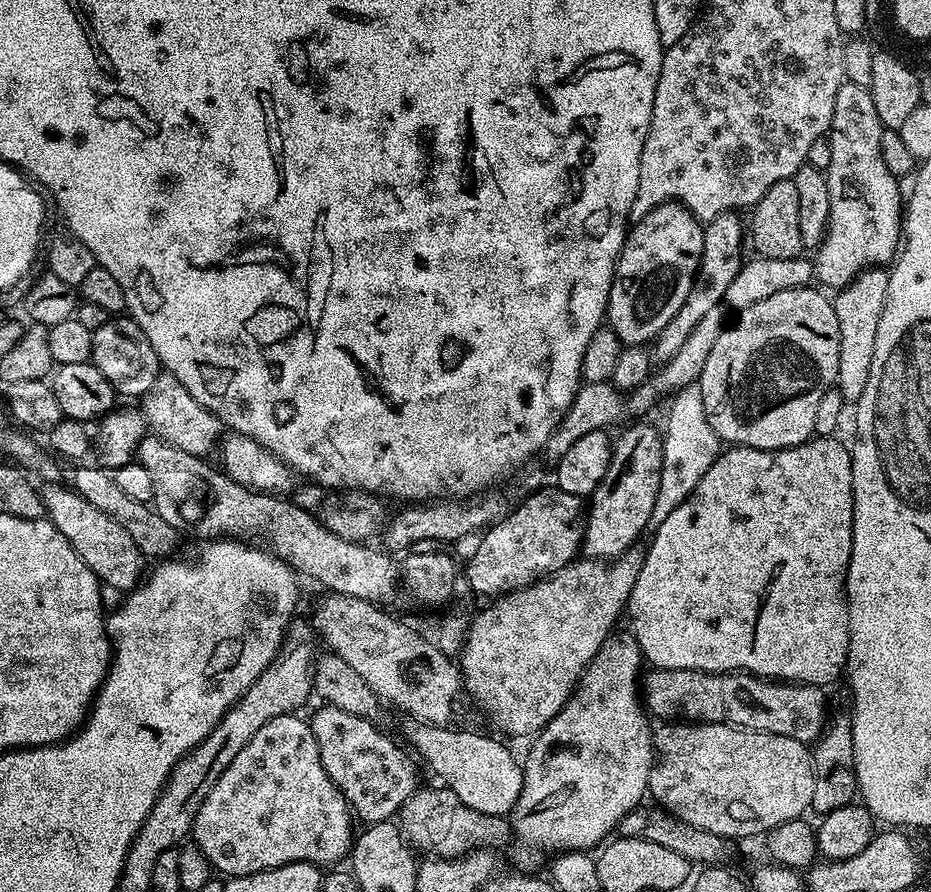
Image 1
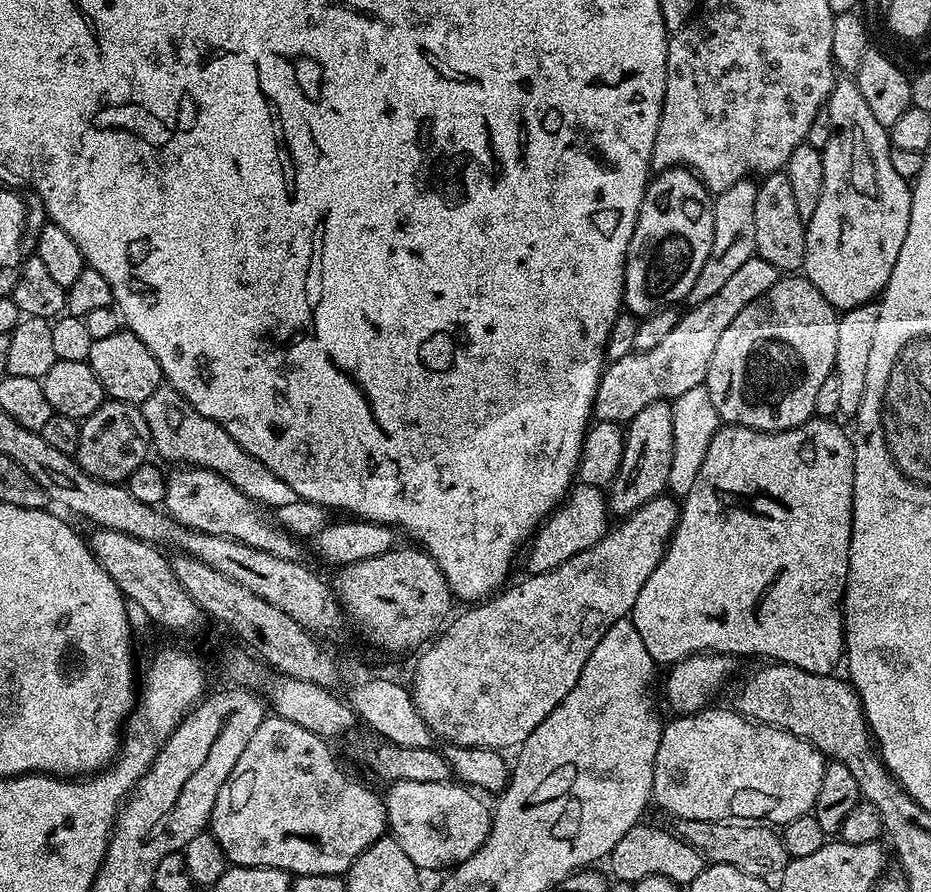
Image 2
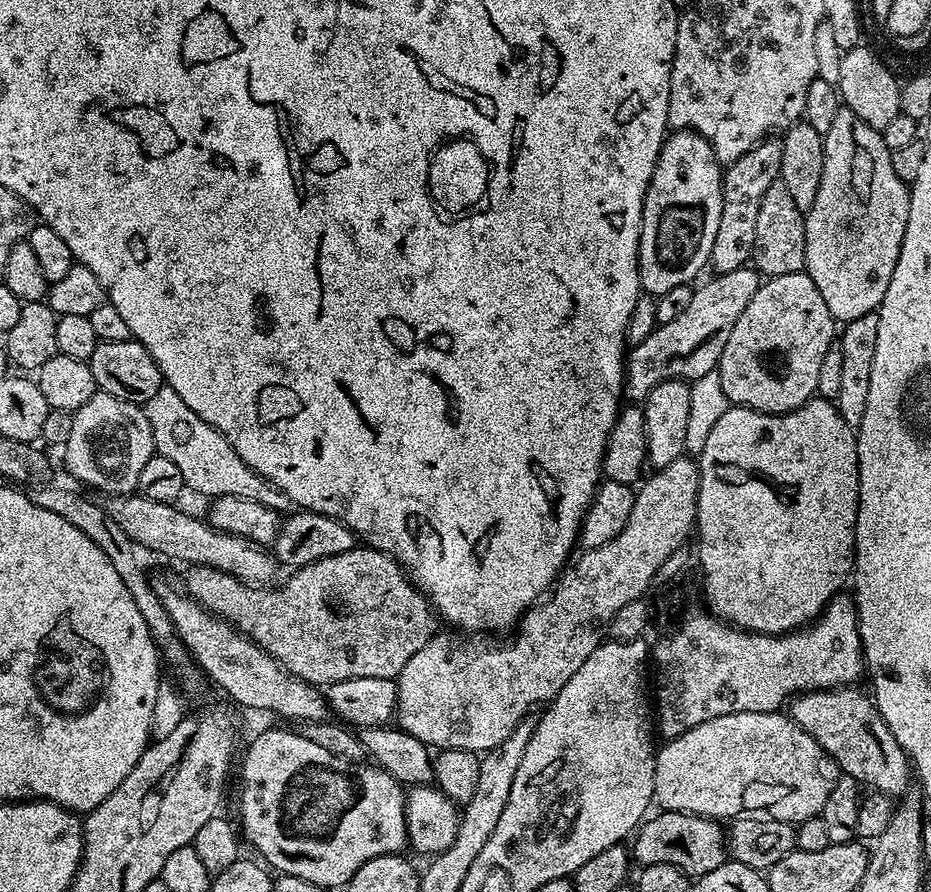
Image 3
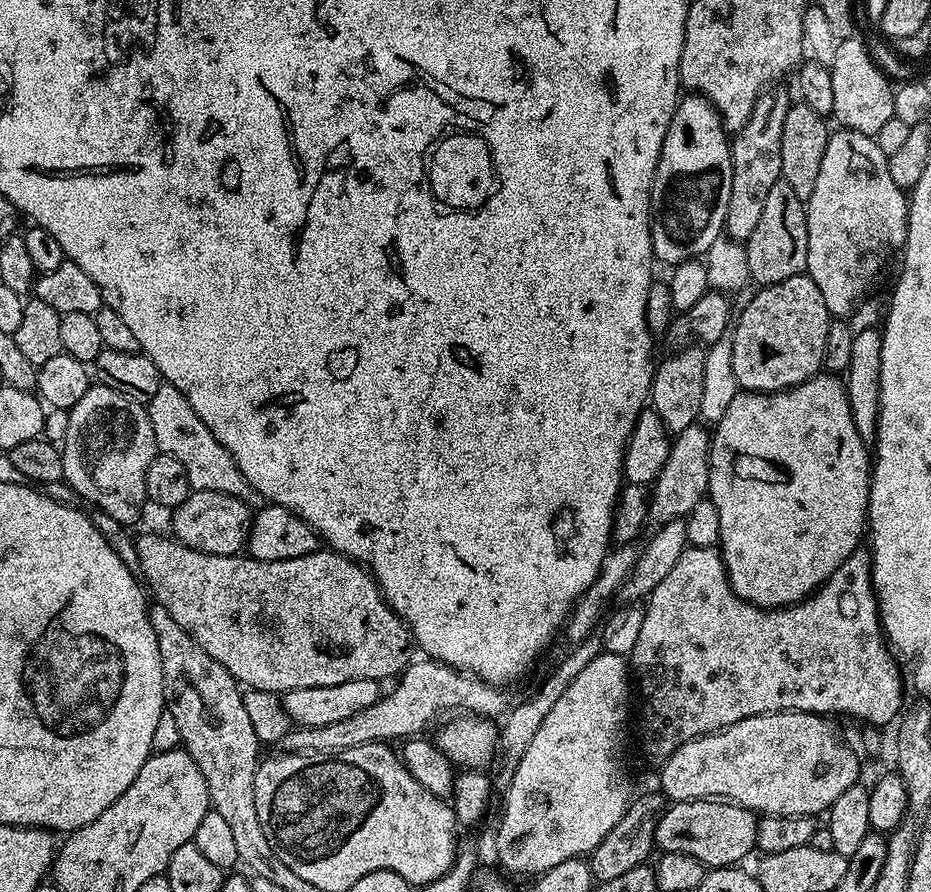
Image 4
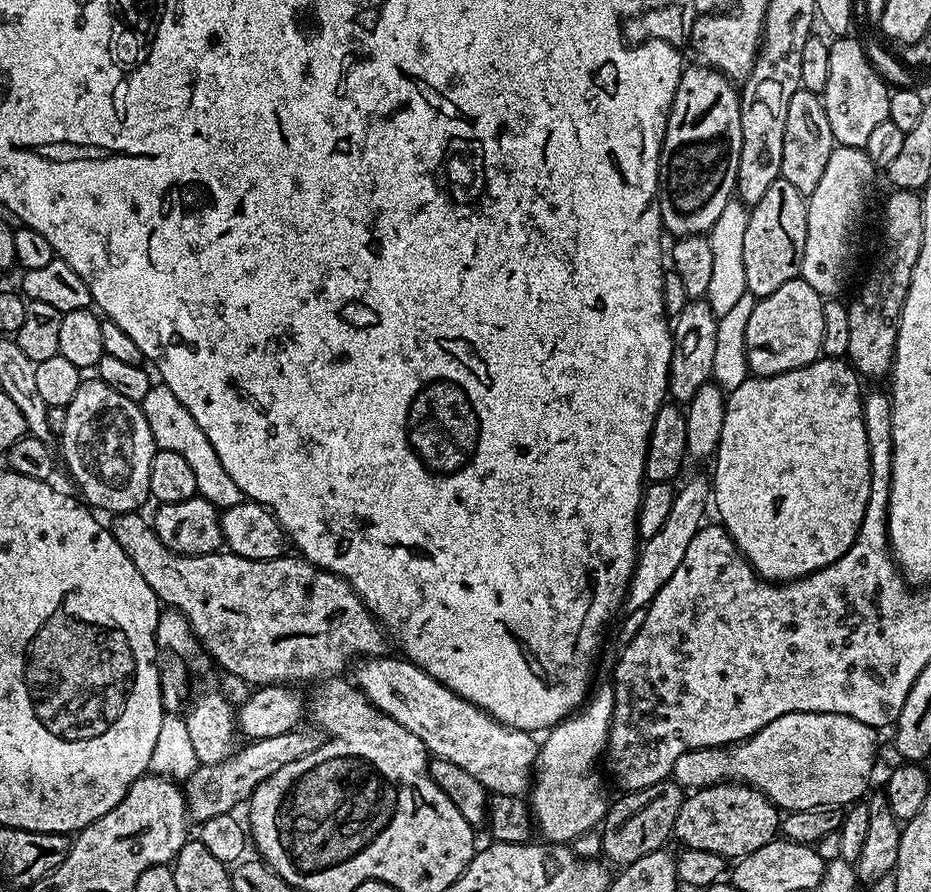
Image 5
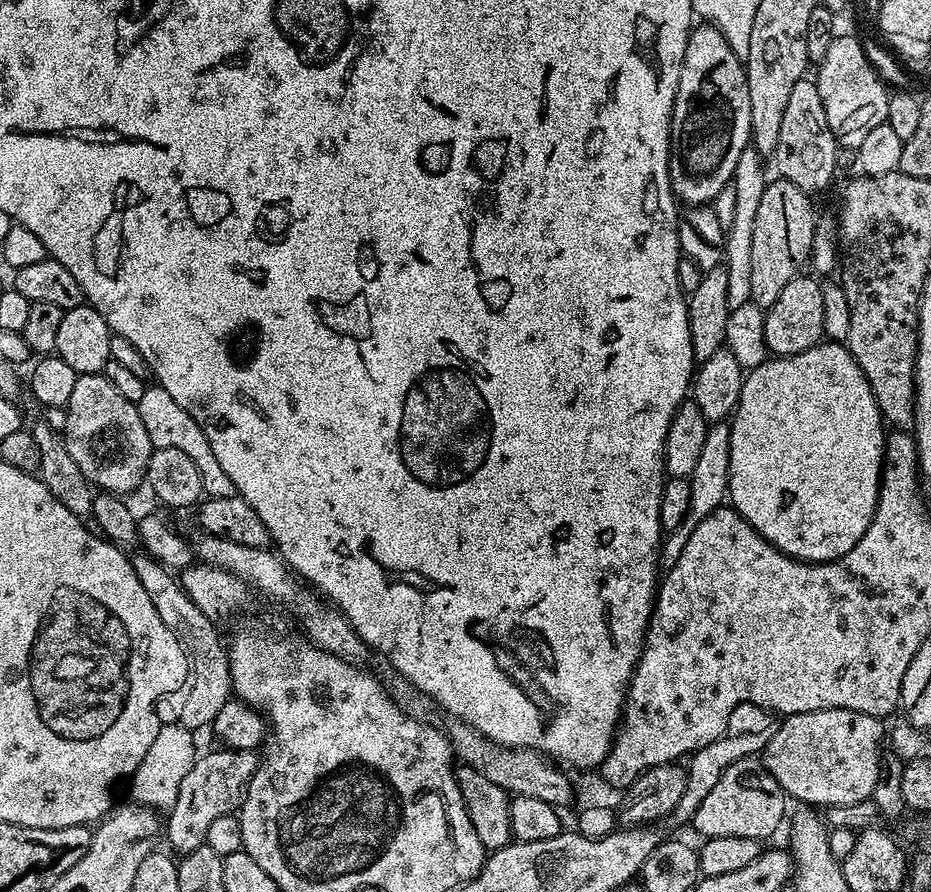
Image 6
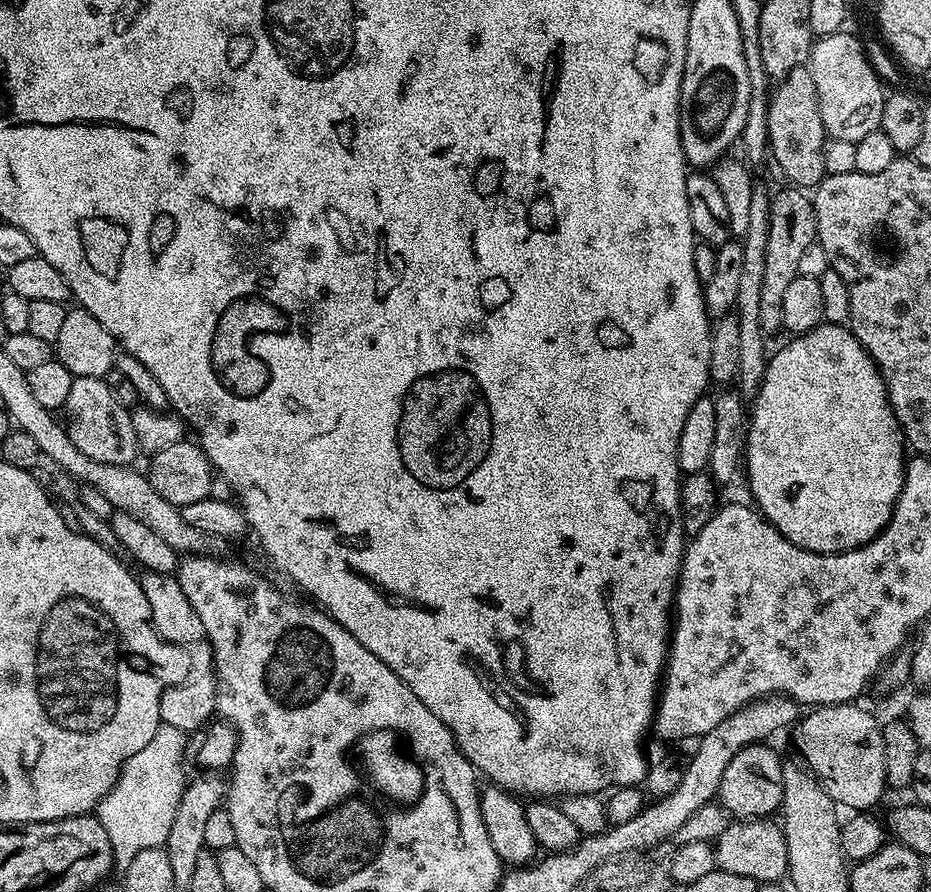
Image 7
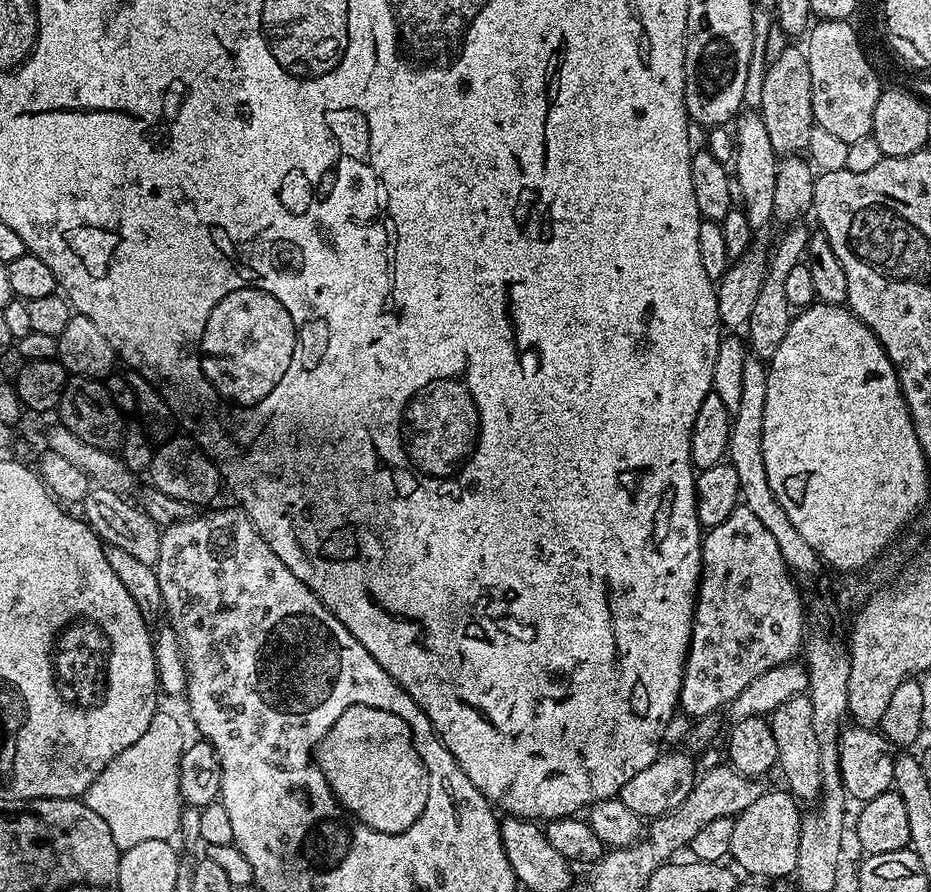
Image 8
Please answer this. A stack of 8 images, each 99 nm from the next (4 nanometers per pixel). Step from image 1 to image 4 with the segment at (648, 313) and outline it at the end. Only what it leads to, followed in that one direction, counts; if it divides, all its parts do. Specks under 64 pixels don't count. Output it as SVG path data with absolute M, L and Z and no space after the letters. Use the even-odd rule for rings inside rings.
M685 95L670 118L652 179L652 254L659 263L661 260L667 266L675 266L684 260L703 257L708 247L722 236L732 185L731 153L730 136L716 113L716 107L702 95Z

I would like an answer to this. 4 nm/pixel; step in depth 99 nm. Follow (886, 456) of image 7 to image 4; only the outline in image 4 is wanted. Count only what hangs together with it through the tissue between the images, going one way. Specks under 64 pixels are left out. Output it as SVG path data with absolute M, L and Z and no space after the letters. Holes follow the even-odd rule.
M817 374L811 376L793 388L781 392L745 392L737 391L734 402L730 402L726 414L714 426L709 446L709 486L707 495L712 498L716 507L716 524L720 527L719 551L724 557L724 568L728 571L728 581L747 604L759 608L787 608L812 595L820 588L850 554L861 547L866 536L866 517L868 514L868 495L872 470L870 467L870 448L862 442L858 429L854 426L854 418L850 414L850 402L846 398L844 381L836 374Z

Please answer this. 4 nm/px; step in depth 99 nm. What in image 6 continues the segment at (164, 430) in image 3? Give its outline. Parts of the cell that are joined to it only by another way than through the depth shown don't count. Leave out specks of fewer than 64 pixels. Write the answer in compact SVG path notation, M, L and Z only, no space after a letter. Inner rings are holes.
M159 386L145 387L142 398L135 405L138 410L138 418L142 418L142 426L146 426L146 434L150 434L150 442L153 449L169 448L170 450L182 450L182 454L188 455L198 466L198 470L204 479L204 496L214 498L230 498L237 495L234 482L230 482L230 477L226 475L226 470L218 463L218 457L214 455L214 450L210 450L210 442L206 442L206 434L202 434L202 426L190 418L170 394Z

